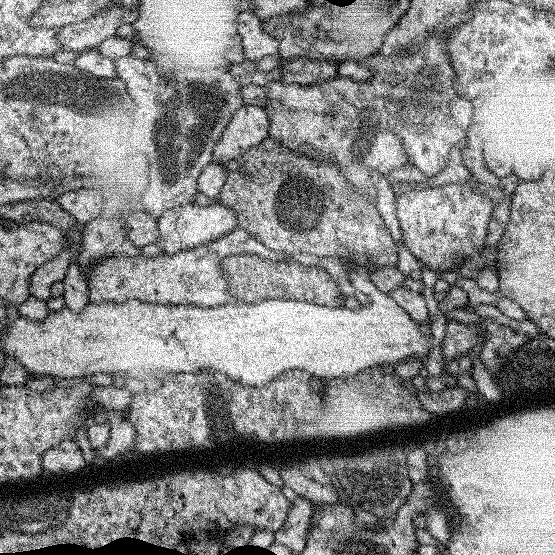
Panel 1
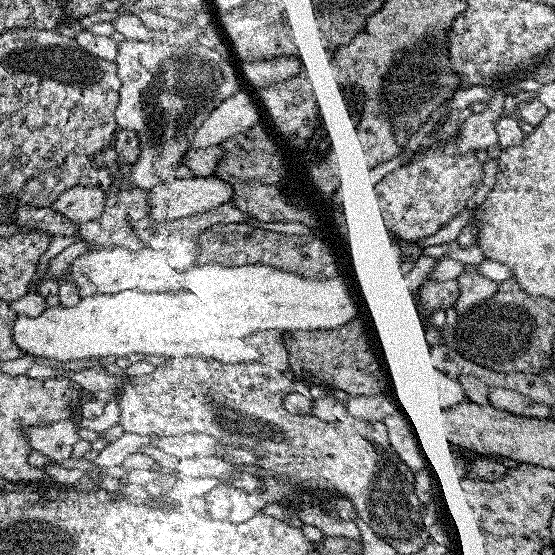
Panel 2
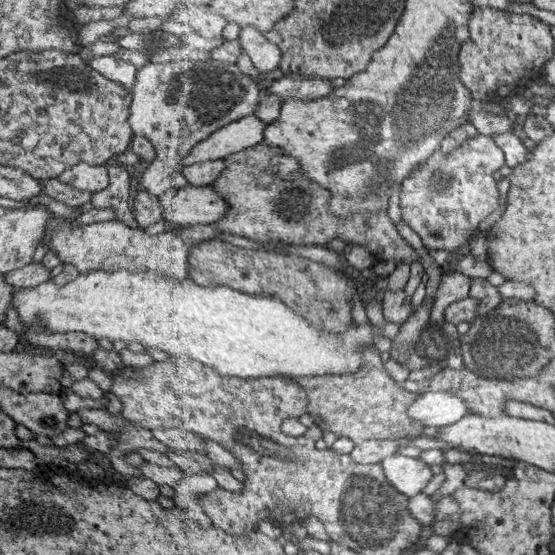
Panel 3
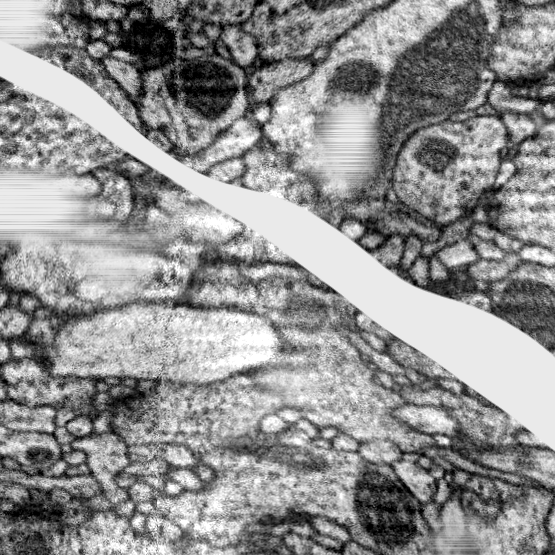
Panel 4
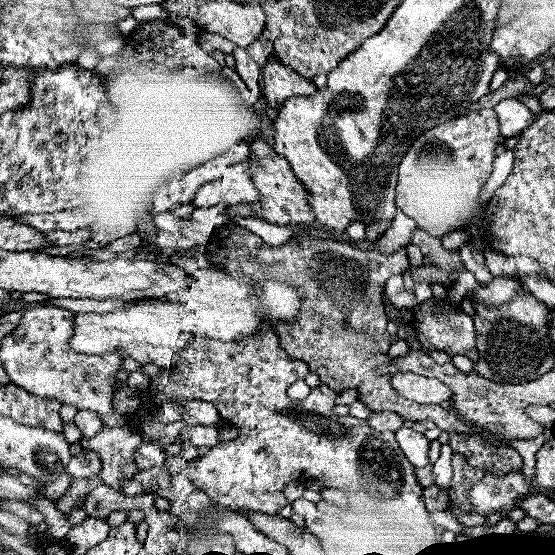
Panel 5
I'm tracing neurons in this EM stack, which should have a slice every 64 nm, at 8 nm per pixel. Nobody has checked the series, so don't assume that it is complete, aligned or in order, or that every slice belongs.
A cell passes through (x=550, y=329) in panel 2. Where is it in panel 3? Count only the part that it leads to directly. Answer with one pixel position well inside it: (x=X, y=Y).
(x=515, y=340)

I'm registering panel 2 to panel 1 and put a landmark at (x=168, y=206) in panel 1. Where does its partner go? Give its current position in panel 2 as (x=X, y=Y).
(x=153, y=183)

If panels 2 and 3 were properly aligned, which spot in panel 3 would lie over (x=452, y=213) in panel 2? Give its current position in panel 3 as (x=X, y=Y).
(x=468, y=228)

